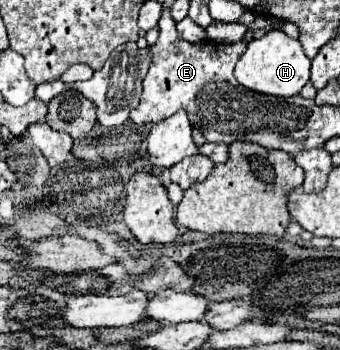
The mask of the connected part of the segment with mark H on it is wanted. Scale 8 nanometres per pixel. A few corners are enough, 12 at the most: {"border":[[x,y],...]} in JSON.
{"border":[[283,30],[253,38],[235,66],[249,90],[289,98],[311,60]]}

